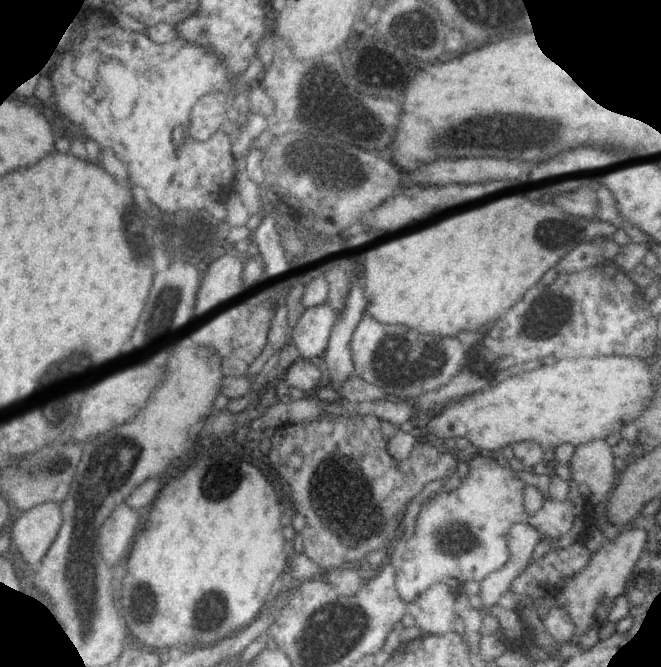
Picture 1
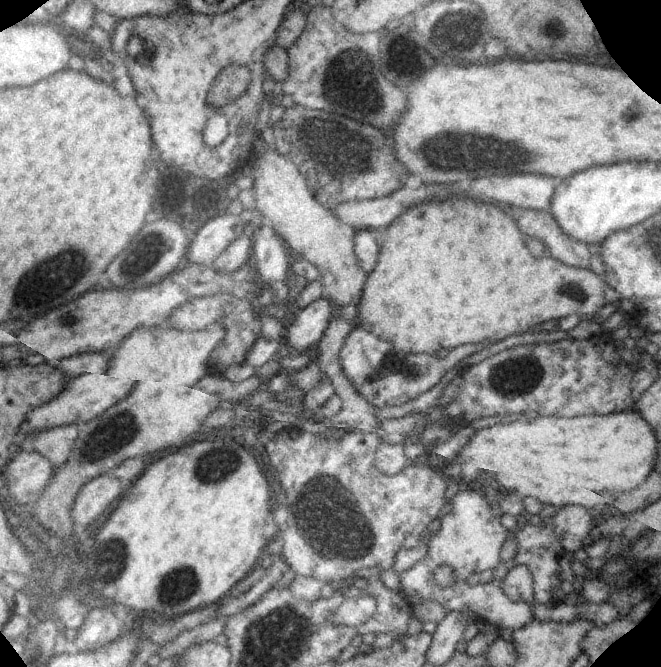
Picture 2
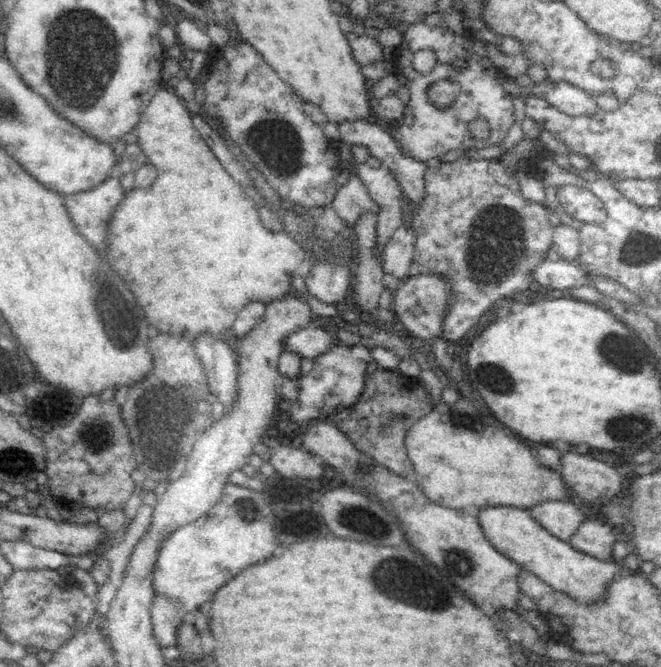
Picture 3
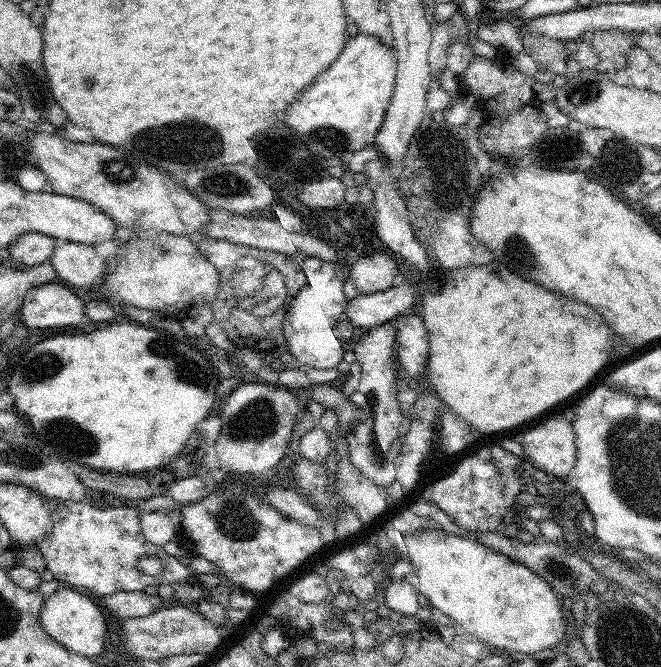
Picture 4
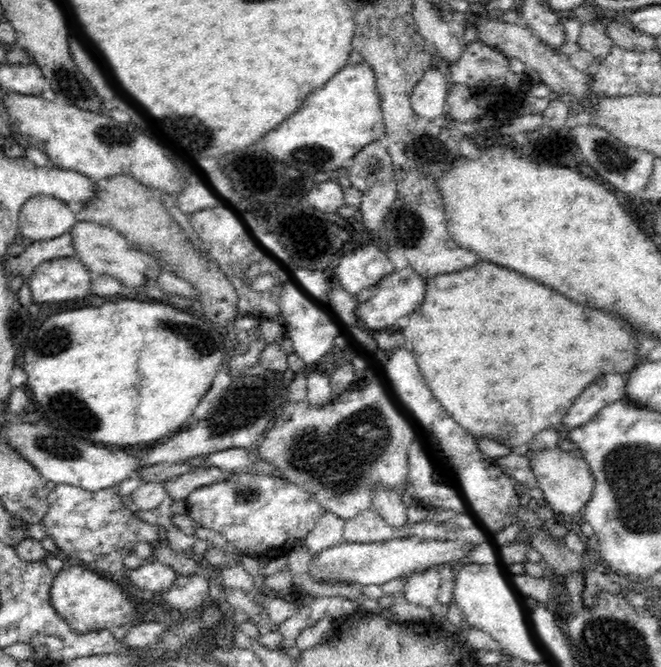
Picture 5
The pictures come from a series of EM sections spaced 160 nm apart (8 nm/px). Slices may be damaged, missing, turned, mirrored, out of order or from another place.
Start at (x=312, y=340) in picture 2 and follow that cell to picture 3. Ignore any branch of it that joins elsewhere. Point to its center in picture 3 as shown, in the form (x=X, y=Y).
(x=308, y=342)

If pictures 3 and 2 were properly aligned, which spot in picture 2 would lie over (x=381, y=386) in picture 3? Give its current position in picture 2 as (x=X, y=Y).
(x=245, y=346)

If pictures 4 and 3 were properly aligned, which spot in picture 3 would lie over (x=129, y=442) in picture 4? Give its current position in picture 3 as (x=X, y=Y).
(x=561, y=329)

